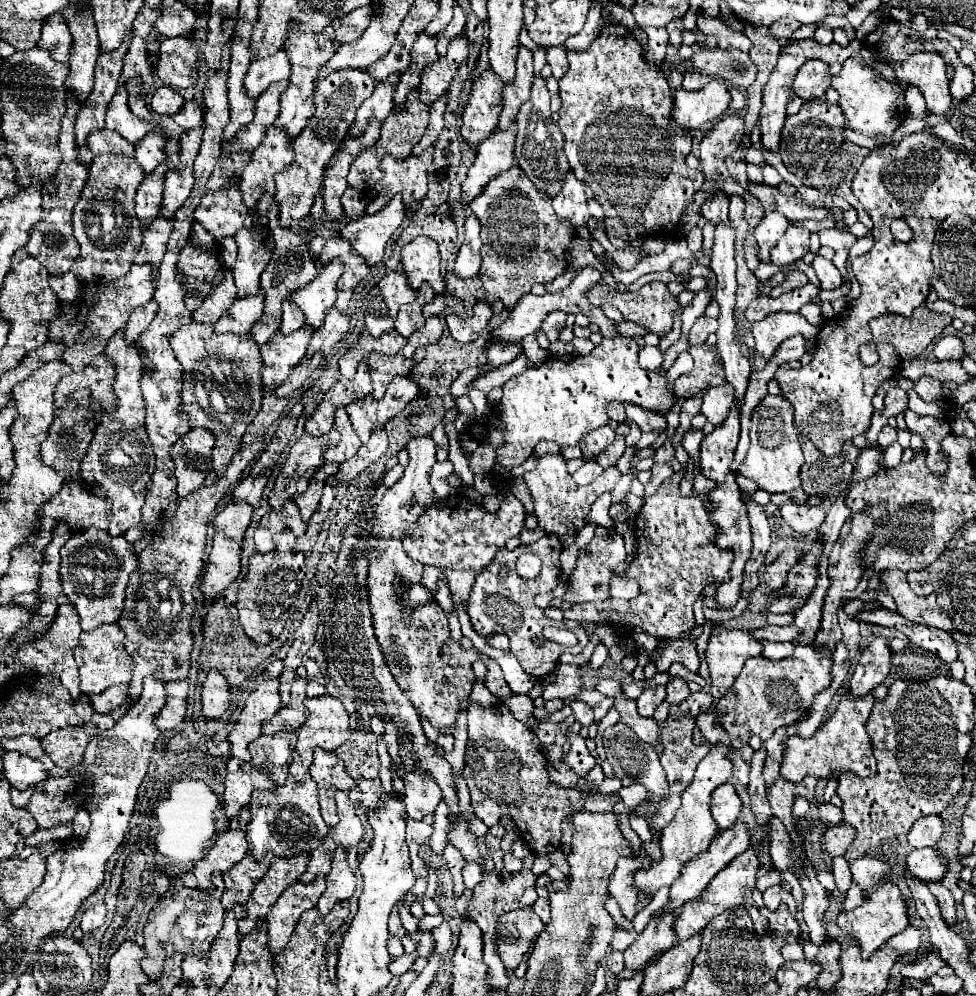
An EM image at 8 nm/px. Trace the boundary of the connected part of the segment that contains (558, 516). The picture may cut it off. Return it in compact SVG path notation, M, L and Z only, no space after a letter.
M545 454L537 460L537 466L523 474L533 502L535 502L535 516L539 520L539 528L543 528L547 534L565 538L565 536L577 536L577 532L585 526L585 518L591 510L591 504L605 492L611 492L615 484L621 478L619 468L607 468L597 480L593 480L589 486L577 486L567 472L567 462L561 454Z

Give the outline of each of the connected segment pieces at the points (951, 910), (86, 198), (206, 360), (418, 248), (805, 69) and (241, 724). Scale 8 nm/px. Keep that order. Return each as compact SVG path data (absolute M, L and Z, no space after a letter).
M927 882L927 886L935 894L939 906L941 906L943 920L947 920L947 924L953 924L957 918L955 918L955 900L953 900L951 892L941 882Z
M97 154L89 166L89 180L83 188L81 200L73 208L73 234L75 240L81 246L79 258L75 258L71 272L77 274L81 282L113 282L117 278L123 278L129 270L131 264L141 248L143 234L141 234L141 222L133 214L133 204L135 204L135 190L141 184L143 178L141 166L137 166L137 160L127 154Z
M199 322L181 326L181 330L169 336L169 344L183 368L181 414L187 416L187 422L191 426L203 426L213 432L213 468L219 476L223 476L241 444L241 436L261 408L263 362L259 356L259 346L253 344L249 336L213 334L213 328L209 324Z
M417 236L403 246L401 252L403 270L409 276L411 288L419 290L423 282L429 282L435 292L445 292L445 282L439 272L439 246L427 236Z
M809 60L805 62L793 82L793 90L797 96L801 96L803 100L809 98L819 98L825 94L825 90L831 86L831 74L829 74L829 66L821 60Z
M263 680L257 684L255 690L247 694L247 702L241 710L239 720L233 724L229 734L231 752L241 760L249 760L247 744L261 736L261 724L281 708L279 698L279 680Z

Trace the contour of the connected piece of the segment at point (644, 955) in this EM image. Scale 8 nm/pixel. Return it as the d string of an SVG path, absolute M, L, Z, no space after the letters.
M669 912L649 920L639 938L625 950L625 972L619 974L621 978L631 978L637 970L643 970L653 956L659 956L677 944L677 934L673 934L675 918L677 912Z

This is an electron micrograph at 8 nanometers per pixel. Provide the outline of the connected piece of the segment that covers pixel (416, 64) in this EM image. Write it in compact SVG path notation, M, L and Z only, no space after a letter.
M421 32L415 46L413 46L413 50L411 50L411 66L409 66L409 70L413 70L417 74L427 64L433 64L437 58L439 56L437 56L437 50L435 50L435 38Z

